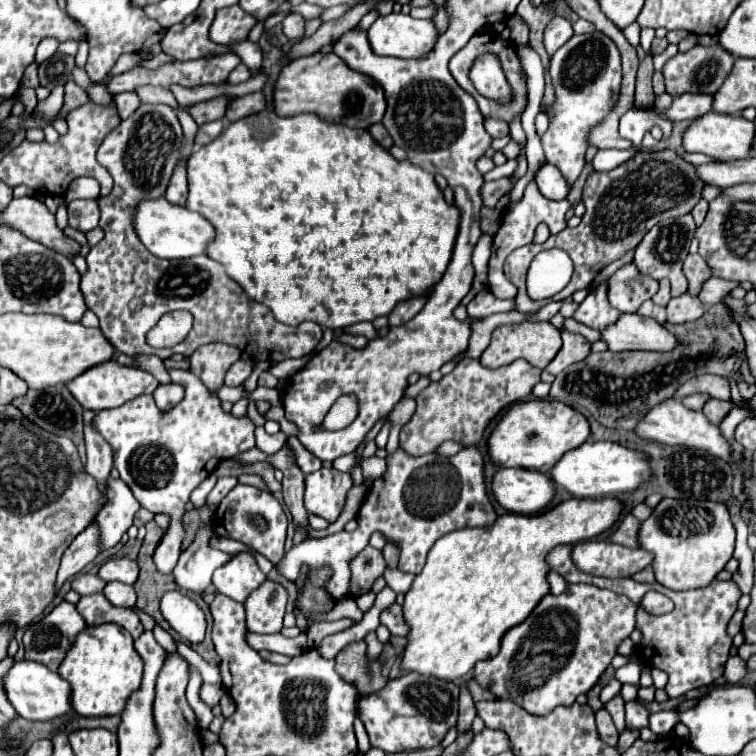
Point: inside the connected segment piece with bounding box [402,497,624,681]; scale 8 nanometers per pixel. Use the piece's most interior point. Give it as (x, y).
(478, 582)

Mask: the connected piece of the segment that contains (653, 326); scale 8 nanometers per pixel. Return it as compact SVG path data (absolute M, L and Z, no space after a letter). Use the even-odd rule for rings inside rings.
M624 313L616 325L602 331L610 351L672 351L682 341L656 319Z

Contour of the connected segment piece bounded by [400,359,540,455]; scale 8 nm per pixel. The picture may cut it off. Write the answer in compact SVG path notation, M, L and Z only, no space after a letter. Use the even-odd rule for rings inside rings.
M462 359L452 373L444 375L438 383L430 383L418 393L416 413L402 429L400 445L410 455L432 453L448 439L470 447L482 439L486 425L502 407L526 399L538 381L540 369L522 359L500 369L484 369L476 359Z

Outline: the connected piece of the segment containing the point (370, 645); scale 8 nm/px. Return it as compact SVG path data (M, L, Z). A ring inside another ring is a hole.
M375 632L369 633L364 641L367 644L368 661L376 660L384 649L384 645L377 639Z

